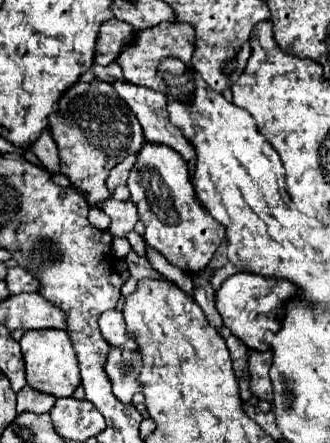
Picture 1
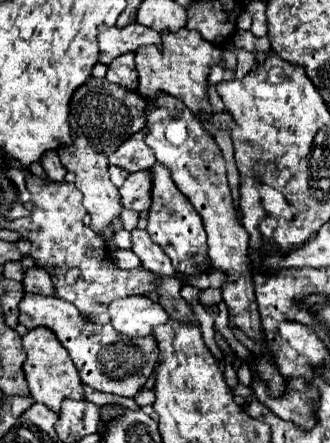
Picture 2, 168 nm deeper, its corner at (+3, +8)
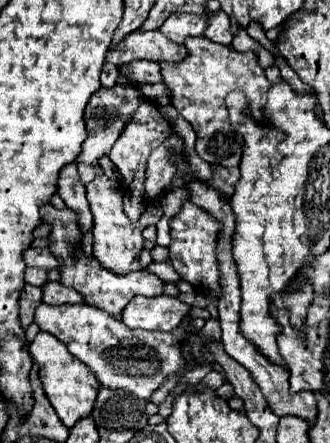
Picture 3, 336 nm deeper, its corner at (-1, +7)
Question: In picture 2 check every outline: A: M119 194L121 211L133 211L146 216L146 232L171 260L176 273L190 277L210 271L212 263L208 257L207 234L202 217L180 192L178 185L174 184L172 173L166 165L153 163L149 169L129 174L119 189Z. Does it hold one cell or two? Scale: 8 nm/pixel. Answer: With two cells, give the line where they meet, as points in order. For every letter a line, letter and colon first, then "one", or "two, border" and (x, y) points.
A: two, border (149, 169), (151, 202), (145, 215)

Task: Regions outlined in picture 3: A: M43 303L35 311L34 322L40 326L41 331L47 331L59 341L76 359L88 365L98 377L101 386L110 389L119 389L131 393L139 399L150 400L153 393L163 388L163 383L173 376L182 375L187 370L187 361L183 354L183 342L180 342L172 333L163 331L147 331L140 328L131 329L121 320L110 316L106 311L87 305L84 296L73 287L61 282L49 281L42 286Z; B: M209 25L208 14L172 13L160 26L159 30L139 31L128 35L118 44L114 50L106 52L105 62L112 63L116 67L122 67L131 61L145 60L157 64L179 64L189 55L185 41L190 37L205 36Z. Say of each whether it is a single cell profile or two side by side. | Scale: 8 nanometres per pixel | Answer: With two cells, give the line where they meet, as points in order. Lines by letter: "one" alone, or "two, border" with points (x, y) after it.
A: two, border (43, 302), (52, 305), (85, 302)
B: two, border (158, 30), (169, 40), (178, 44), (184, 44)

